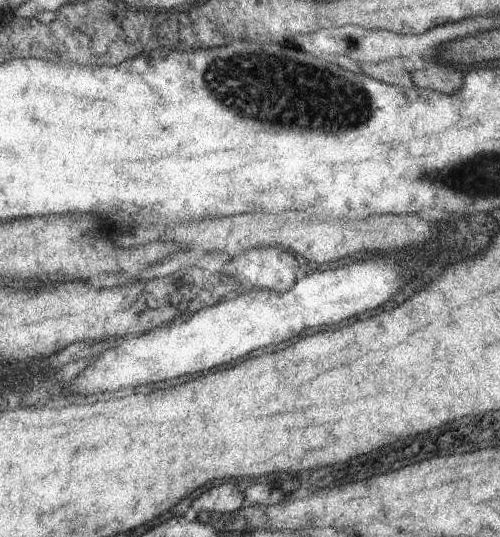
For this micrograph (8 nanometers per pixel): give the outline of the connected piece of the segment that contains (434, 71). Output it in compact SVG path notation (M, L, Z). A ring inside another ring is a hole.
M430 62L424 70L414 70L412 80L416 86L438 90L438 92L454 92L462 86L463 70L453 64Z

